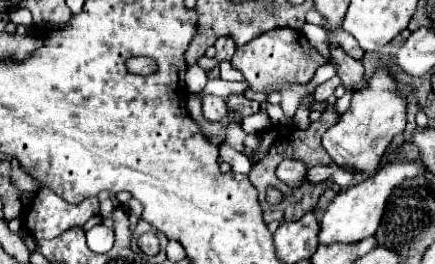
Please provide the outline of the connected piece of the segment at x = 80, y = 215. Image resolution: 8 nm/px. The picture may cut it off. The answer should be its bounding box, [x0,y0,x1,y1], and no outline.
[24,189,98,239]

